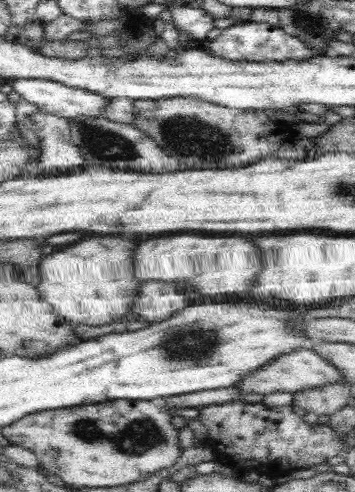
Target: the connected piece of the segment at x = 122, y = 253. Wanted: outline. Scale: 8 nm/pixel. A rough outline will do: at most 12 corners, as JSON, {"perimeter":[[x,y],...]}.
{"perimeter":[[137,242],[42,255],[41,301],[72,328],[121,320],[141,285]]}

